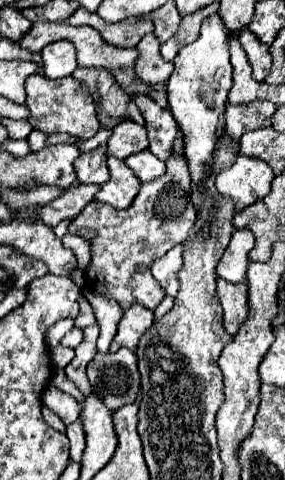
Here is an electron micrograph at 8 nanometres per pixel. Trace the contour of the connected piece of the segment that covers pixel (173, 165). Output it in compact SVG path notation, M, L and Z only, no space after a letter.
M174 151L172 157L166 159L166 173L158 179L142 183L136 199L128 209L118 211L106 203L88 203L84 211L72 221L72 233L82 227L96 231L96 237L90 241L92 259L90 267L86 269L86 287L118 301L122 309L132 305L132 301L140 301L154 311L166 293L152 277L150 267L156 257L186 241L190 235L198 217L190 199L190 191L192 181L188 159L184 157L184 151Z

